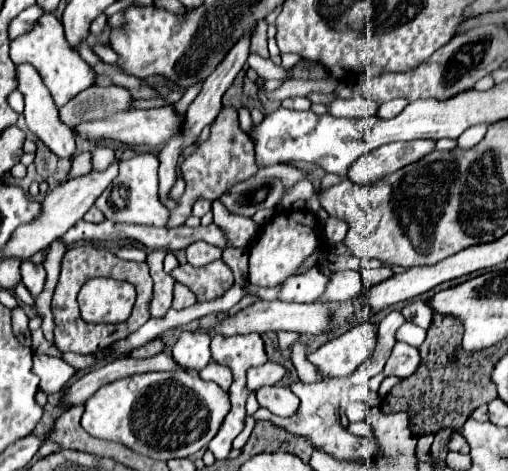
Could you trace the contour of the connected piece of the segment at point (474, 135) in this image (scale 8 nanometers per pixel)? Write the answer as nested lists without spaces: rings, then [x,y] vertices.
[[[481,124],[481,126],[473,126],[473,128],[469,128],[469,130],[465,130],[459,138],[457,138],[457,142],[459,142],[459,148],[463,148],[463,150],[467,150],[467,148],[473,148],[483,136],[485,136],[485,132],[487,132],[487,128],[489,128],[489,124]]]

